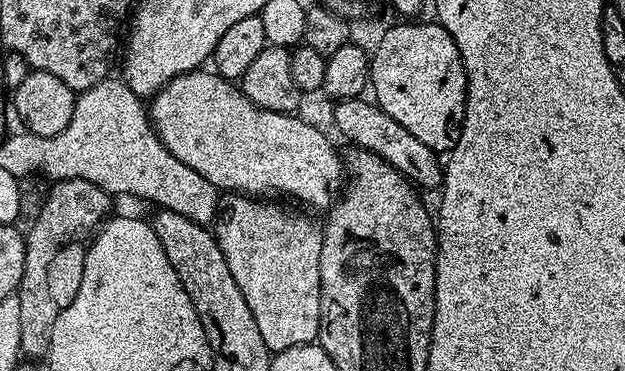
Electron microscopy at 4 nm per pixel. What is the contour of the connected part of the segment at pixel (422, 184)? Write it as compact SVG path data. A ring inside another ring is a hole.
M364 96L342 98L333 106L336 107L332 110L332 122L336 125L337 132L346 141L352 142L348 144L374 152L383 162L389 162L402 177L407 178L421 191L432 189L435 191L443 183L444 166L441 155L426 144L422 144L422 140L418 140L418 136L406 132L406 128L402 128L402 124L398 124L398 120L386 116L386 112L382 112L382 108L376 105L375 101Z

